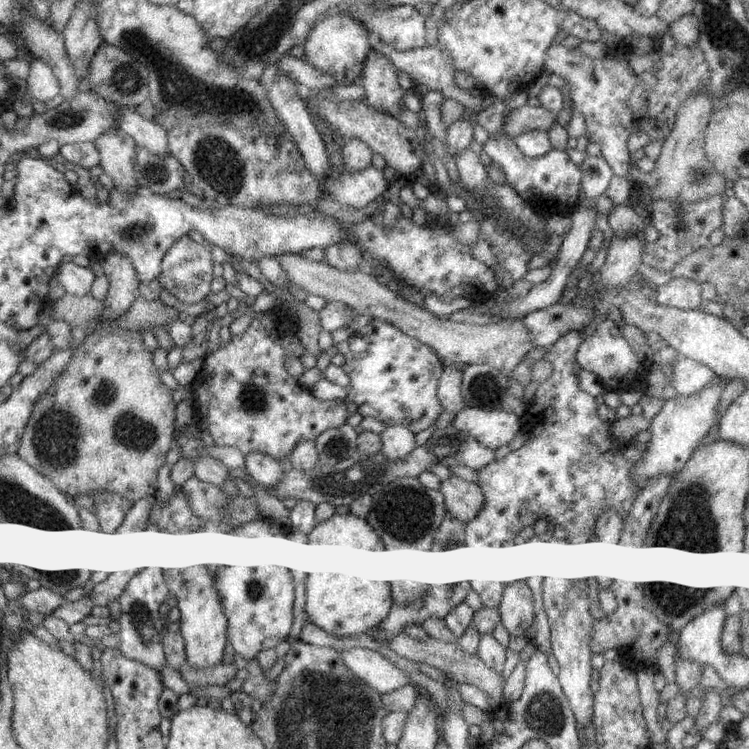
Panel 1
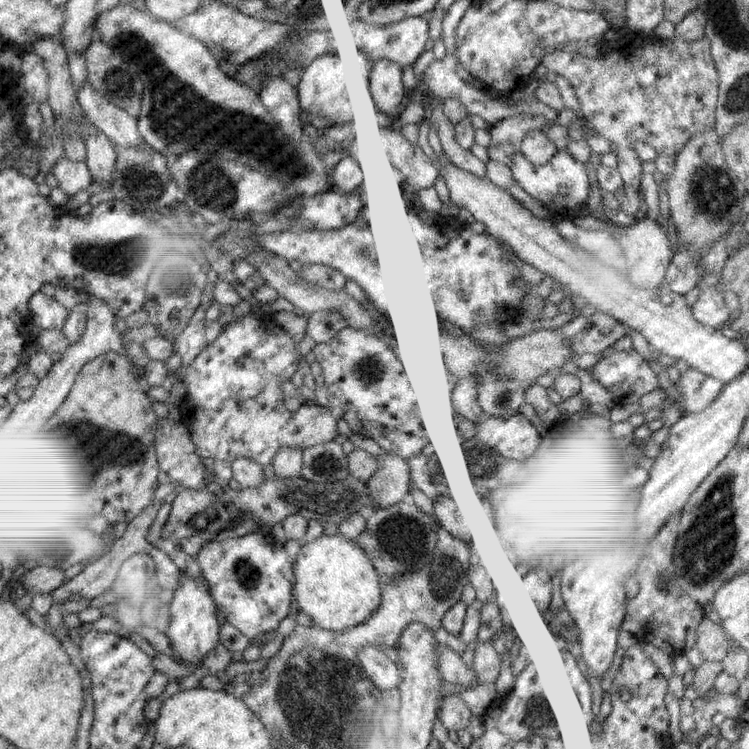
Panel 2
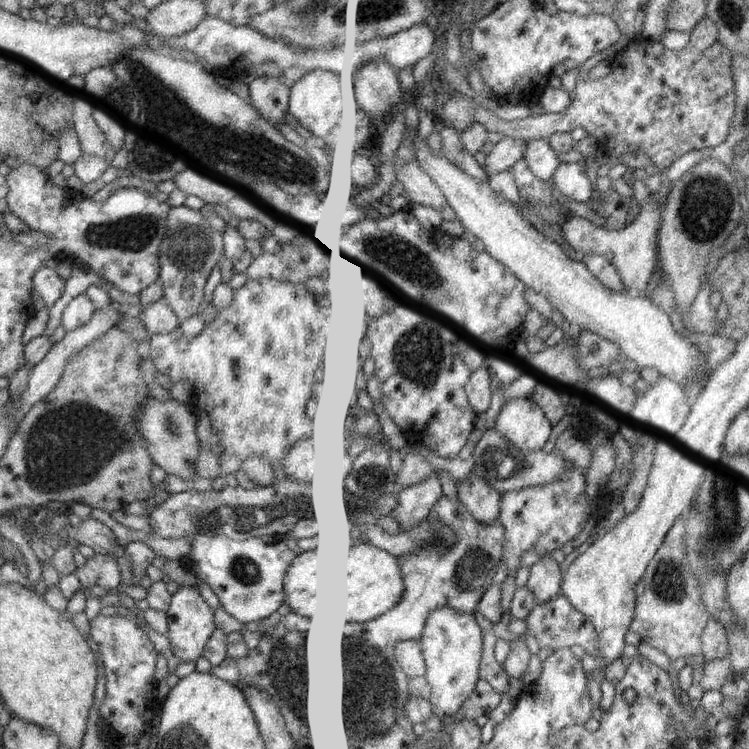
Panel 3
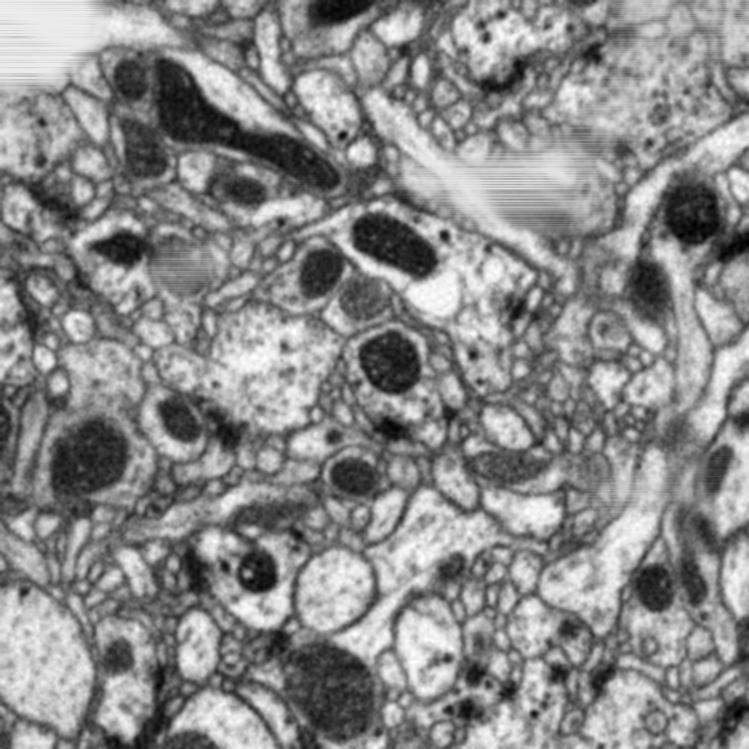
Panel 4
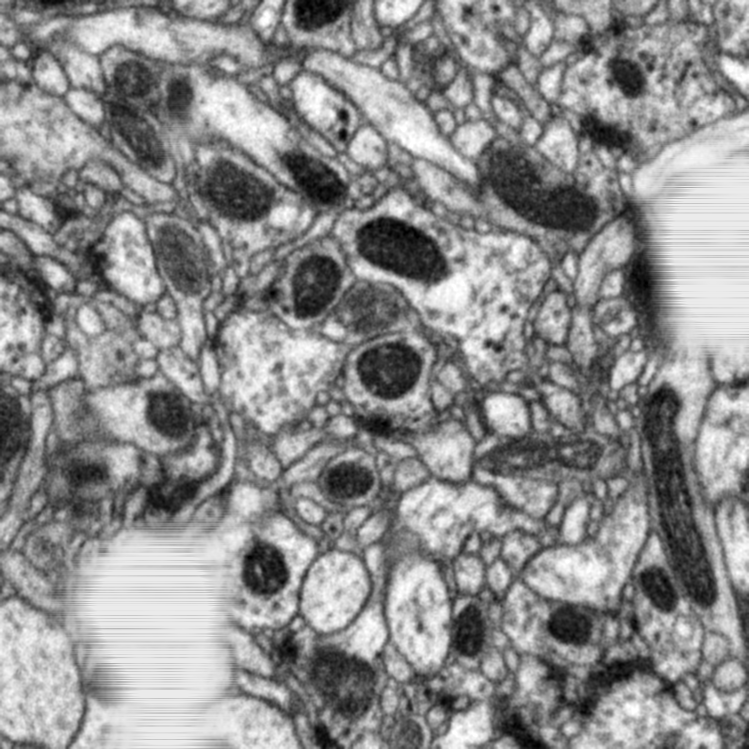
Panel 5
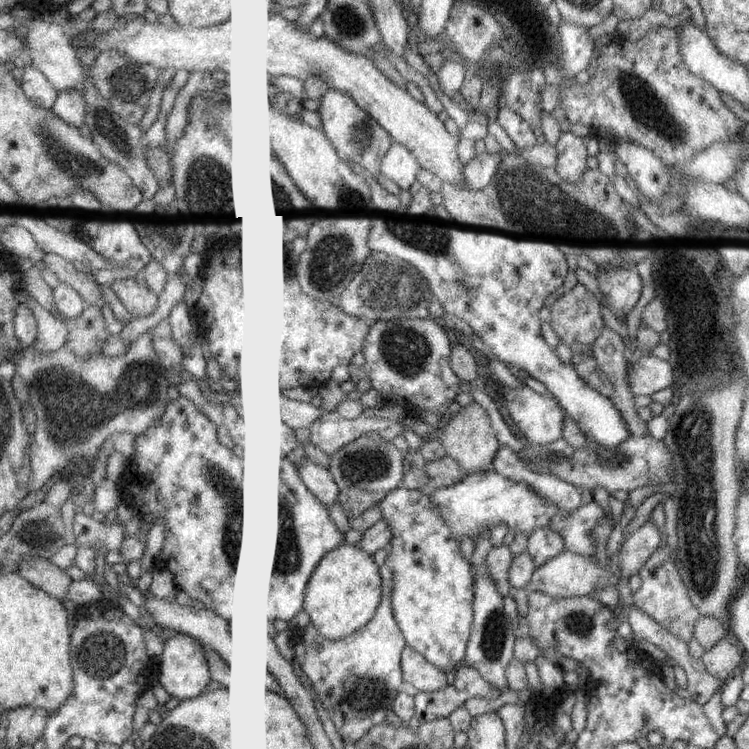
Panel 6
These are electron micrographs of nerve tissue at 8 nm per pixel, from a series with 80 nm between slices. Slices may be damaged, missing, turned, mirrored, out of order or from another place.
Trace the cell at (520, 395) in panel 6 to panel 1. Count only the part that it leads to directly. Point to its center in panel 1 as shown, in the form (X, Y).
(494, 427)

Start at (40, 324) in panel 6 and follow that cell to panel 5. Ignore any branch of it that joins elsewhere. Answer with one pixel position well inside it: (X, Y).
(66, 366)

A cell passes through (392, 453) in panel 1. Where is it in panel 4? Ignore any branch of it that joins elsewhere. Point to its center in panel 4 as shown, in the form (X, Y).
(386, 508)

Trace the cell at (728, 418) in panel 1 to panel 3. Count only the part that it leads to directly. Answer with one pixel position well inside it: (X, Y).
(747, 434)

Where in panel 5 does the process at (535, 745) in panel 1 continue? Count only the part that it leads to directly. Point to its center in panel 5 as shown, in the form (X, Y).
(631, 721)

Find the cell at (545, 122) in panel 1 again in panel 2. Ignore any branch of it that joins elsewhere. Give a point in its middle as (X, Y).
(510, 131)

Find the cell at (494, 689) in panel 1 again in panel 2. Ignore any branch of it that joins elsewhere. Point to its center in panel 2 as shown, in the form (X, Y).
(450, 667)

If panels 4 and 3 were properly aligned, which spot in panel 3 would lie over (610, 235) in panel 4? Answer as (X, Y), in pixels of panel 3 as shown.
(622, 242)

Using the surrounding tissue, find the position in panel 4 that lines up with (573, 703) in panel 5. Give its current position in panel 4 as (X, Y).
(569, 702)

